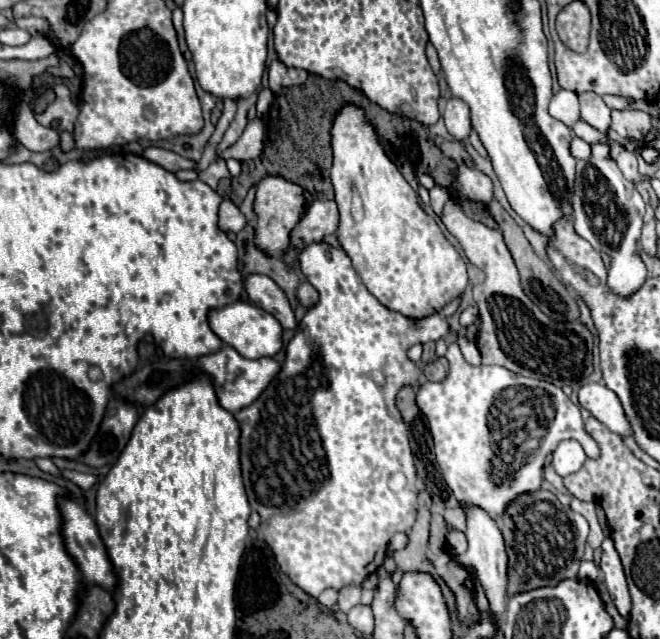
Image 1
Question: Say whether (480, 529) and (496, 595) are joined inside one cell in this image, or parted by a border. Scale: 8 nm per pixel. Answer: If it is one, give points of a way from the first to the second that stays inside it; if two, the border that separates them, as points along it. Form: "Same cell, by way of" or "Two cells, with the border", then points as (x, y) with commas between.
Same cell, by way of (491, 560)

